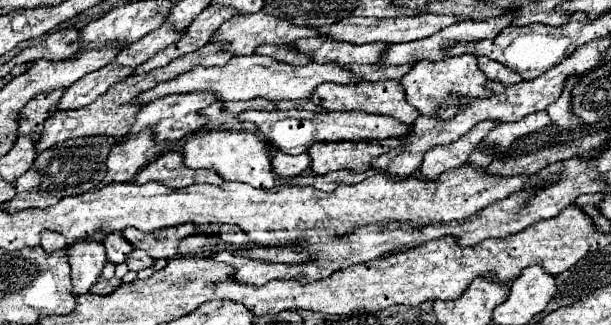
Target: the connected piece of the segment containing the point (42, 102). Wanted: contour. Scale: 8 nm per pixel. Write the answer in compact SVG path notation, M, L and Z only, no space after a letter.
M58 88L54 92L40 92L36 94L36 98L32 98L20 112L18 116L18 132L22 136L30 136L32 140L36 140L40 136L40 126L44 124L44 120L50 116L50 112L56 108L56 102L62 98L66 90Z

